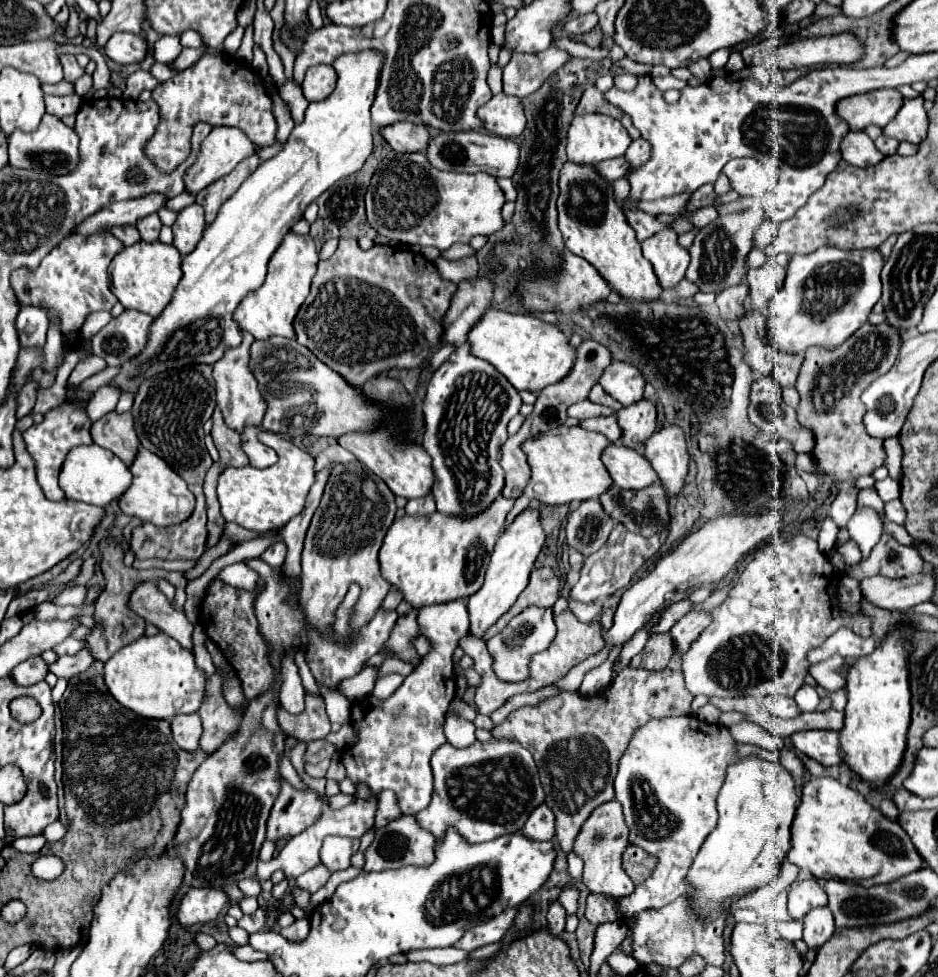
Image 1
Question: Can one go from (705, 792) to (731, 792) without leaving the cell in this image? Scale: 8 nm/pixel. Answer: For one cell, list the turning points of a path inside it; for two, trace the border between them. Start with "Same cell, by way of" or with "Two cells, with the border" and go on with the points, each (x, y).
Two cells, with the border (689, 870), (706, 837), (717, 827), (719, 819), (717, 796), (724, 784), (727, 768), (732, 763), (735, 763), (739, 756)

